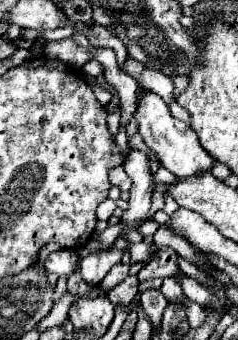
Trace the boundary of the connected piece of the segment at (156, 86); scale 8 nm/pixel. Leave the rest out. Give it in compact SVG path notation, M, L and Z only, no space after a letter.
M129 55L125 57L125 63L121 65L121 69L123 69L127 75L131 75L141 87L157 93L167 105L169 105L171 101L175 101L175 97L173 97L173 91L175 91L173 79L167 77L167 75L163 75L161 71L149 69L149 67L141 65L139 61L133 61Z

